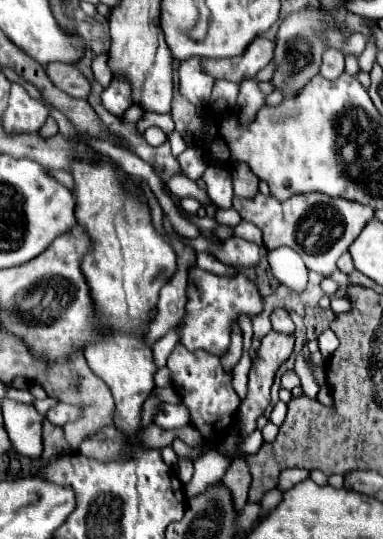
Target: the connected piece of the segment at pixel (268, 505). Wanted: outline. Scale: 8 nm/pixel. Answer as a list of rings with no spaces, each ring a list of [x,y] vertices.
[[[272,489],[272,491],[268,491],[268,493],[262,497],[262,501],[260,501],[262,511],[264,511],[264,513],[272,511],[280,501],[282,501],[282,491],[280,491],[280,489]]]

